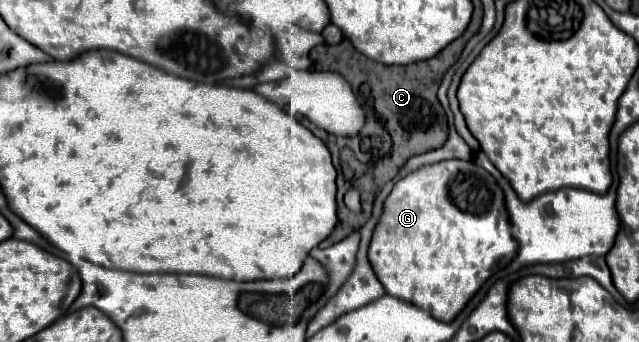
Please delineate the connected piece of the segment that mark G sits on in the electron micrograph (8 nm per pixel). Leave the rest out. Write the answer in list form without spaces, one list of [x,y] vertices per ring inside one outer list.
[[[439,161],[399,179],[383,203],[383,213],[373,229],[367,257],[381,285],[391,297],[427,309],[439,321],[451,321],[489,279],[495,265],[513,259],[517,245],[511,237],[503,191],[495,179],[473,161]]]

